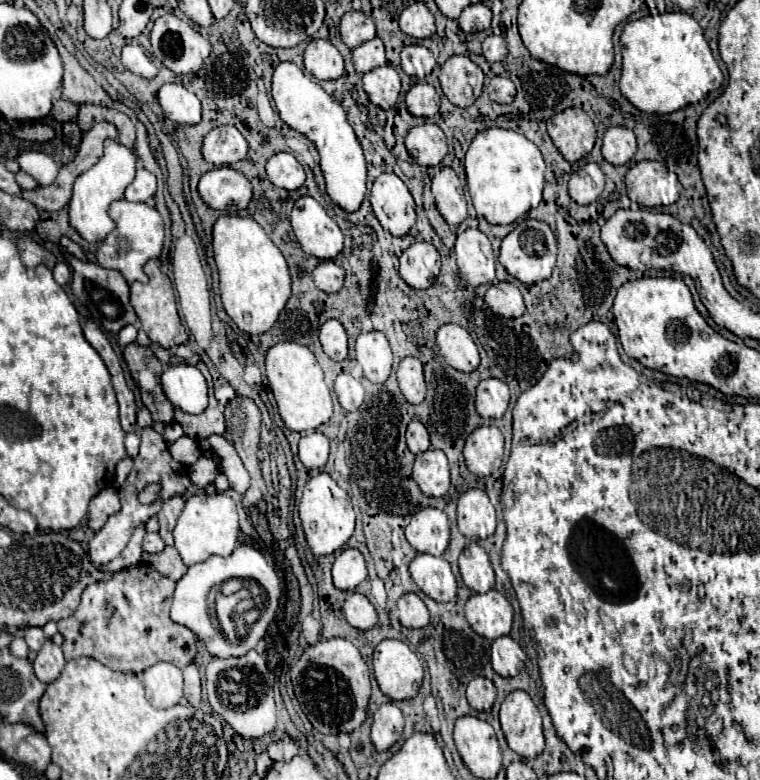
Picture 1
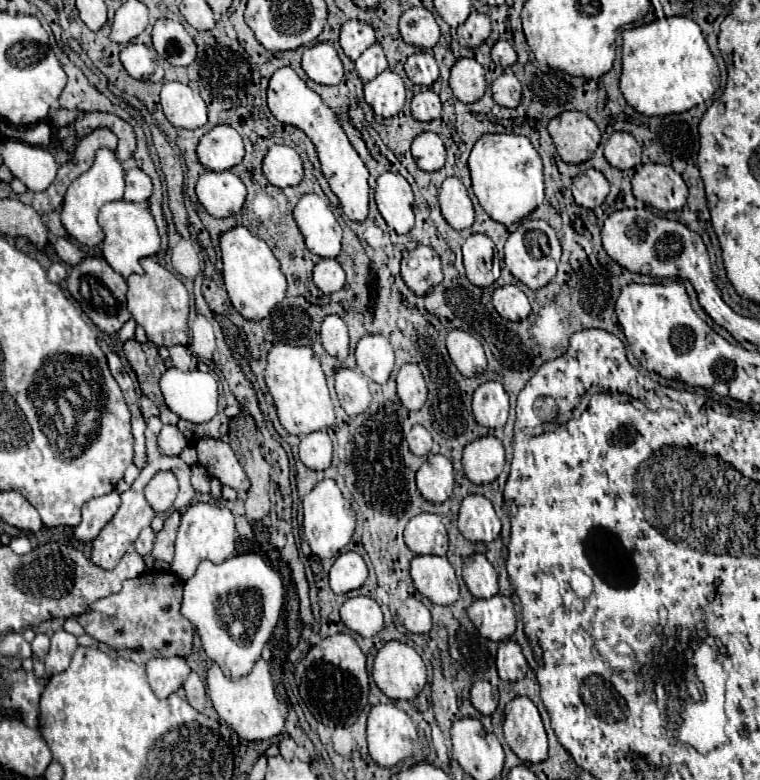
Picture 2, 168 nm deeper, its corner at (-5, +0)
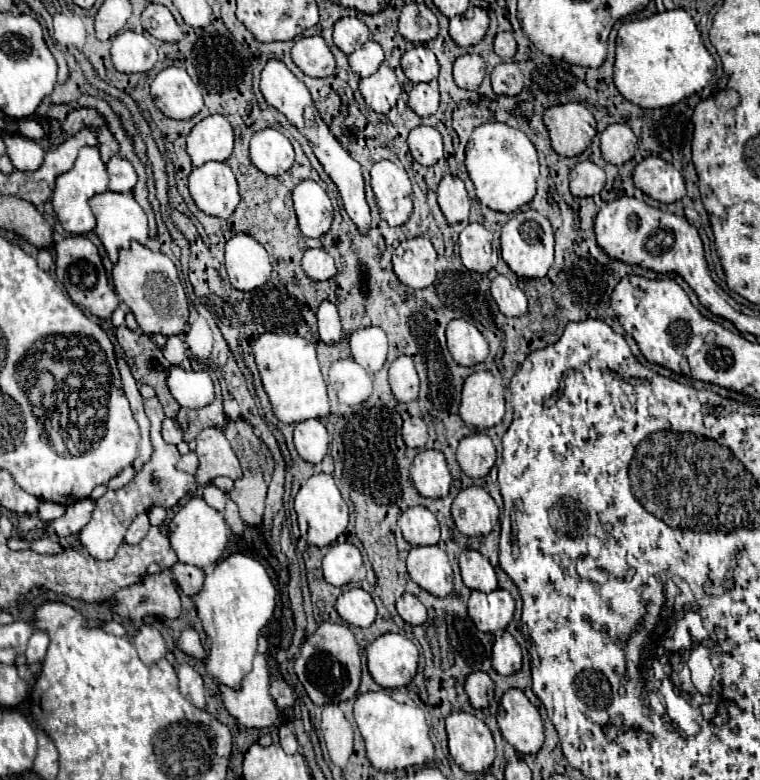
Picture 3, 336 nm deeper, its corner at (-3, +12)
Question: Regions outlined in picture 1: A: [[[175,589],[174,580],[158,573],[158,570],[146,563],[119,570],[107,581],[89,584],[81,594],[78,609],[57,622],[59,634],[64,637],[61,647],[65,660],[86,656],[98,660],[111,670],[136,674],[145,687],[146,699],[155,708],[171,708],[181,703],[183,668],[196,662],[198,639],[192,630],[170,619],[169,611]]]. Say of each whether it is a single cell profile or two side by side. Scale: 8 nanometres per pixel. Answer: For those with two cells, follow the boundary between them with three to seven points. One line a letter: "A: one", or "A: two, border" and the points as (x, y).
A: two, border (182, 669), (170, 661), (161, 660), (150, 665), (140, 677)

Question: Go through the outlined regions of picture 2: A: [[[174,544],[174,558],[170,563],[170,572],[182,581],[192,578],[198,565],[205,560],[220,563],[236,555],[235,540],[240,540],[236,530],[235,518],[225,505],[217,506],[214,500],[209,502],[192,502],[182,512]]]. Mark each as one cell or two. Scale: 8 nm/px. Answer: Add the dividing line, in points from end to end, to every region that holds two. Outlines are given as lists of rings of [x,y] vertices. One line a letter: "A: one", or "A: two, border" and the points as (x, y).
A: one

